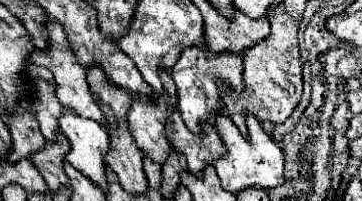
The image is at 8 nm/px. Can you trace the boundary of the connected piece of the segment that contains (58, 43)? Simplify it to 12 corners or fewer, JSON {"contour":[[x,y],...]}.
{"contour":[[49,22],[51,50],[31,54],[57,82],[57,98],[107,128],[63,26]]}

